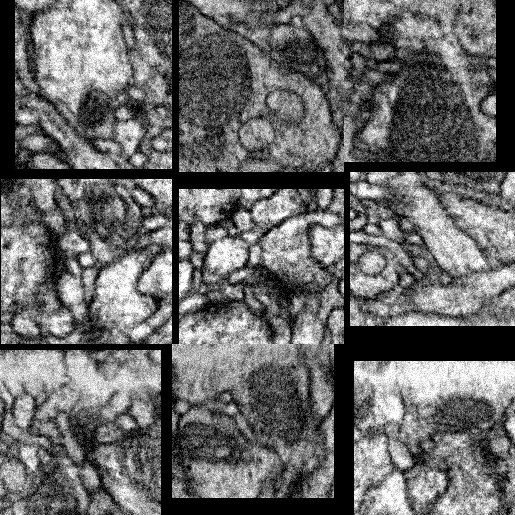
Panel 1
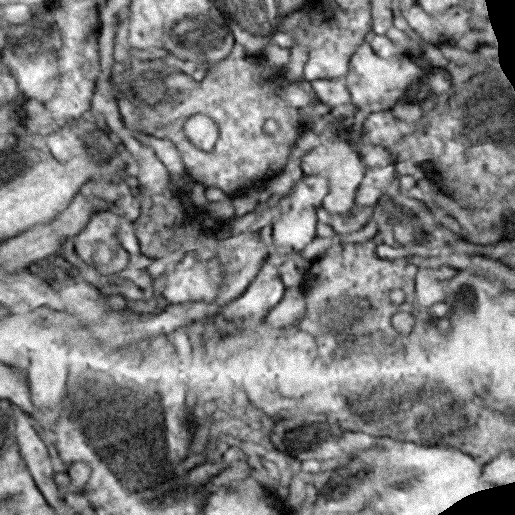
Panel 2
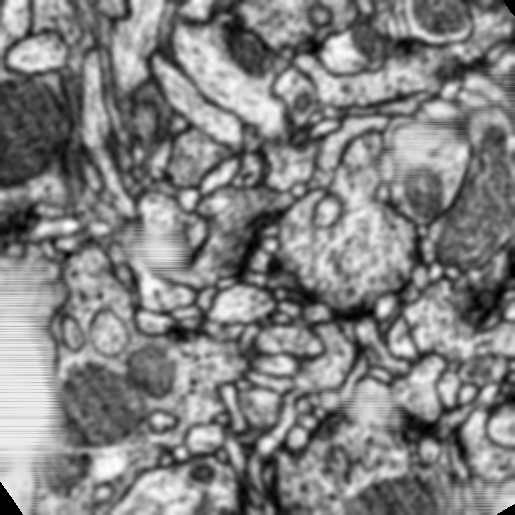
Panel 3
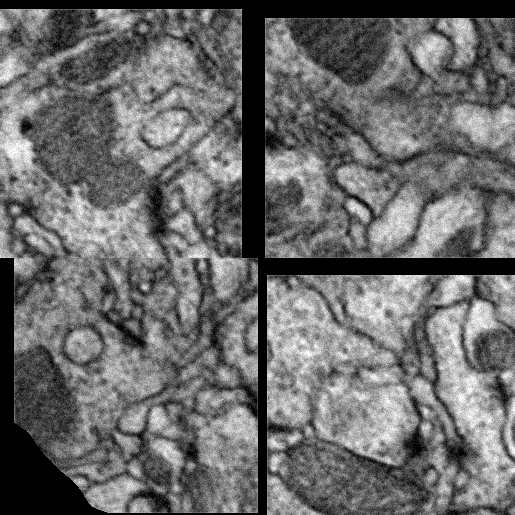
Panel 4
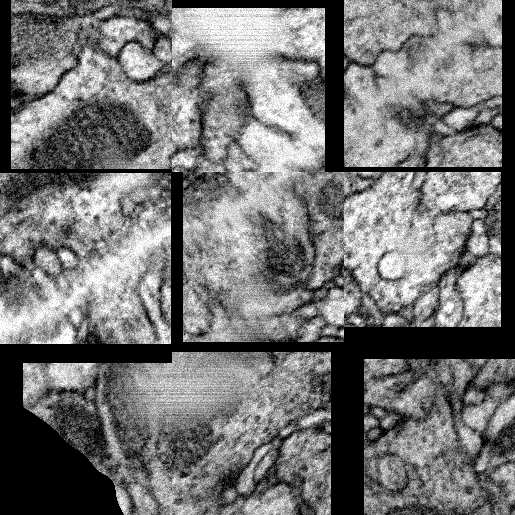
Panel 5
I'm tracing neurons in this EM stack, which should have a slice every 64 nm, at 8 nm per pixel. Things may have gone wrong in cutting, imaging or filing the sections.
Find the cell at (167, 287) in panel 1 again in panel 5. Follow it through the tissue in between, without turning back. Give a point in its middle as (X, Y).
(195, 428)

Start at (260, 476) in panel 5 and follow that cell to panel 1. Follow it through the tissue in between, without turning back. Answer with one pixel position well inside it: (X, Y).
(129, 133)

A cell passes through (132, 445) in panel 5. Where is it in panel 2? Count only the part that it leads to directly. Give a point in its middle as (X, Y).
(308, 435)

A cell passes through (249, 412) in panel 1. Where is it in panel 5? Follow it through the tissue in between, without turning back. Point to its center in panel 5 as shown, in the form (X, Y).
(377, 219)

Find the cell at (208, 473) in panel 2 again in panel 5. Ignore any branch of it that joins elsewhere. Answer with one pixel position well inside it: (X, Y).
(49, 262)

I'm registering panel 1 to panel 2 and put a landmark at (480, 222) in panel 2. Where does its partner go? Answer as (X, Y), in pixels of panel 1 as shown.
(33, 189)

